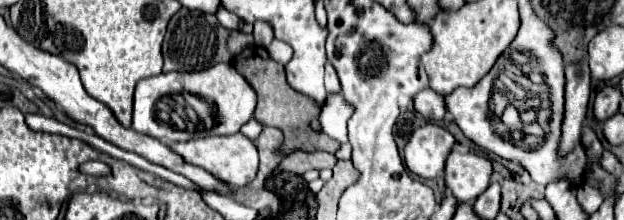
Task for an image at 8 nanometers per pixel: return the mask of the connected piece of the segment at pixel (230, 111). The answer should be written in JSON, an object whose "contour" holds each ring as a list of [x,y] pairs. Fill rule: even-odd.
{"contour":[[[218,63],[212,68],[200,70],[200,72],[162,72],[158,76],[140,80],[136,84],[136,92],[134,92],[134,120],[132,120],[132,128],[136,132],[148,134],[152,138],[158,140],[166,140],[166,142],[178,142],[178,140],[192,140],[192,138],[200,138],[200,136],[210,136],[210,134],[236,134],[240,130],[242,124],[246,124],[256,108],[256,92],[254,88],[246,82],[246,78],[242,78],[242,74],[238,74],[238,70],[232,63]],[[182,92],[190,92],[196,94],[208,102],[216,104],[216,120],[218,124],[212,128],[196,128],[196,130],[180,130],[176,124],[172,124],[172,120],[162,120],[158,114],[158,100],[162,96],[170,96],[170,94],[182,94]]]}

